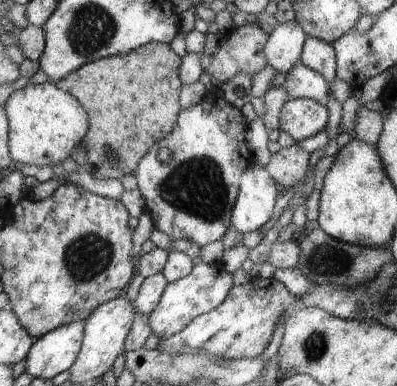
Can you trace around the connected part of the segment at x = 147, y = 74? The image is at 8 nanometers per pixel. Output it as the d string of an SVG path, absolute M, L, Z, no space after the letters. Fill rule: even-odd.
M151 42L125 55L104 57L83 64L56 81L55 85L59 89L69 92L80 101L89 118L88 132L71 152L72 160L97 179L120 180L122 176L134 174L140 159L176 126L181 111L178 95L183 85L179 77L180 61L181 58L174 53L169 43Z

